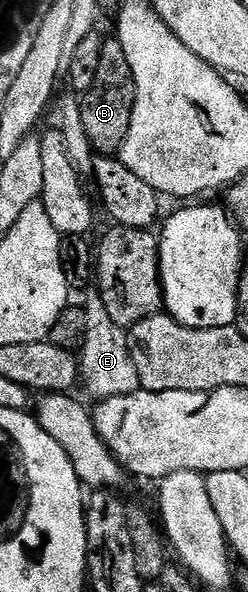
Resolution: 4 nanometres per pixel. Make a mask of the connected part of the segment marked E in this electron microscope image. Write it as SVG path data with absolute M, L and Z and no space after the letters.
M92 294L88 301L83 301L82 307L86 313L86 342L78 353L82 388L97 396L100 402L139 391L138 366L134 366L134 358L130 354L127 331L110 318L110 310L106 310L99 294Z

